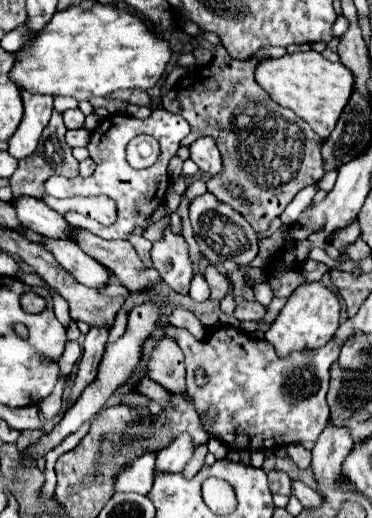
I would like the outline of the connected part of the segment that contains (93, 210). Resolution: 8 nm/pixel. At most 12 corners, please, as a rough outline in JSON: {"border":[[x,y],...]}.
{"border":[[72,196],[42,202],[62,216],[78,212],[110,226],[116,220],[108,196]]}

